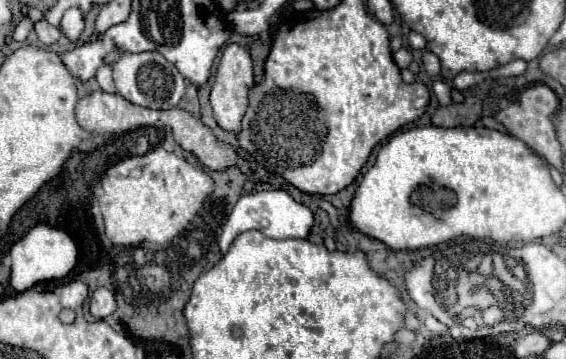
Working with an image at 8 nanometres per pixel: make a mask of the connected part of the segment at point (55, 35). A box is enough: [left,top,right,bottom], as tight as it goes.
[35,21,61,45]

